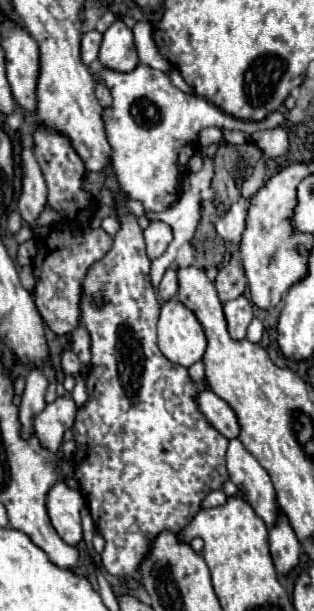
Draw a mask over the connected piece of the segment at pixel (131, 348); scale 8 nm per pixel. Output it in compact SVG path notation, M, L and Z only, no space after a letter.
M122 201L118 203L122 227L114 235L114 245L84 277L80 323L92 337L92 367L86 377L88 403L78 409L72 431L78 443L78 451L74 453L76 477L90 505L94 525L106 539L102 563L108 573L122 577L136 573L136 565L140 565L140 557L144 557L144 549L148 549L148 541L156 533L164 529L182 531L200 511L204 495L222 487L228 479L228 439L208 423L196 403L198 393L208 389L204 381L192 381L186 367L168 361L158 349L156 323L160 303L148 277L150 259L146 257L142 229L138 227L138 219L124 209Z

